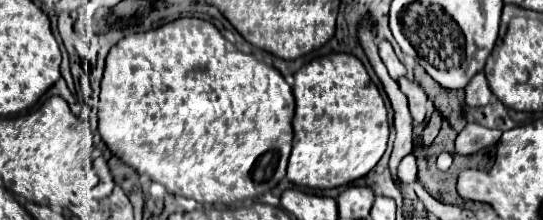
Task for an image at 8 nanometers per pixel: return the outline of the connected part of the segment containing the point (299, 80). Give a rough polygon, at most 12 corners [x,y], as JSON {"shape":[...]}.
{"shape":[[331,53],[293,75],[287,179],[333,189],[389,139],[363,63]]}

